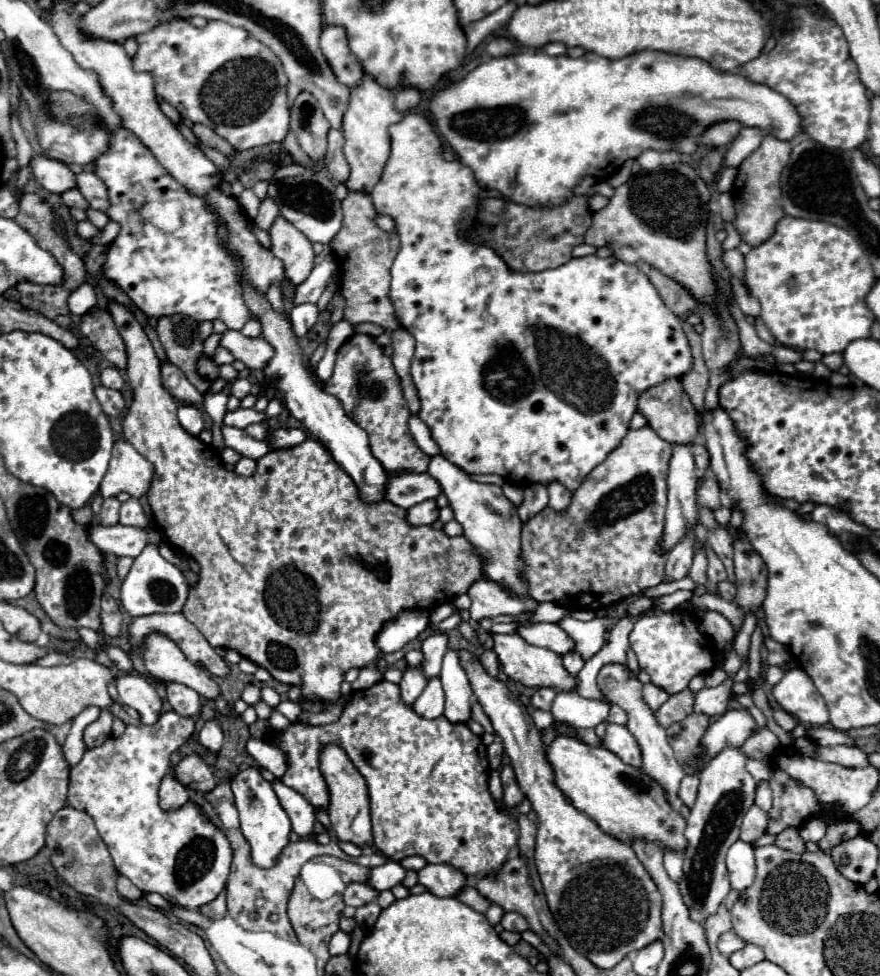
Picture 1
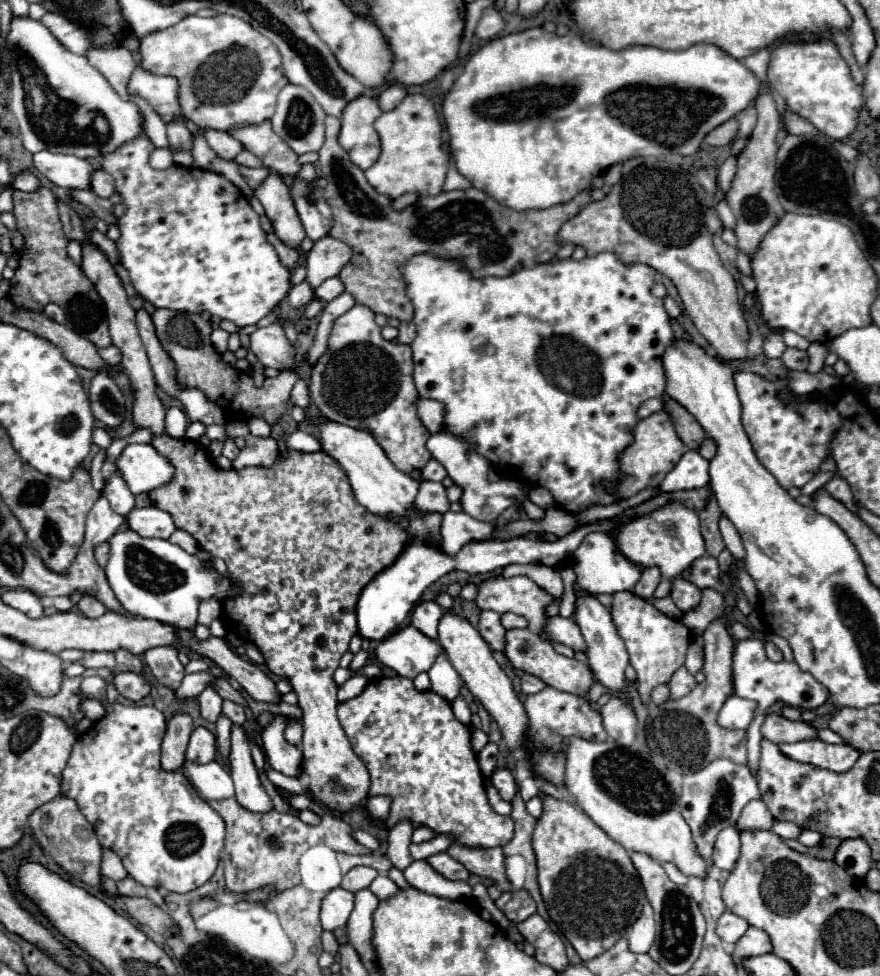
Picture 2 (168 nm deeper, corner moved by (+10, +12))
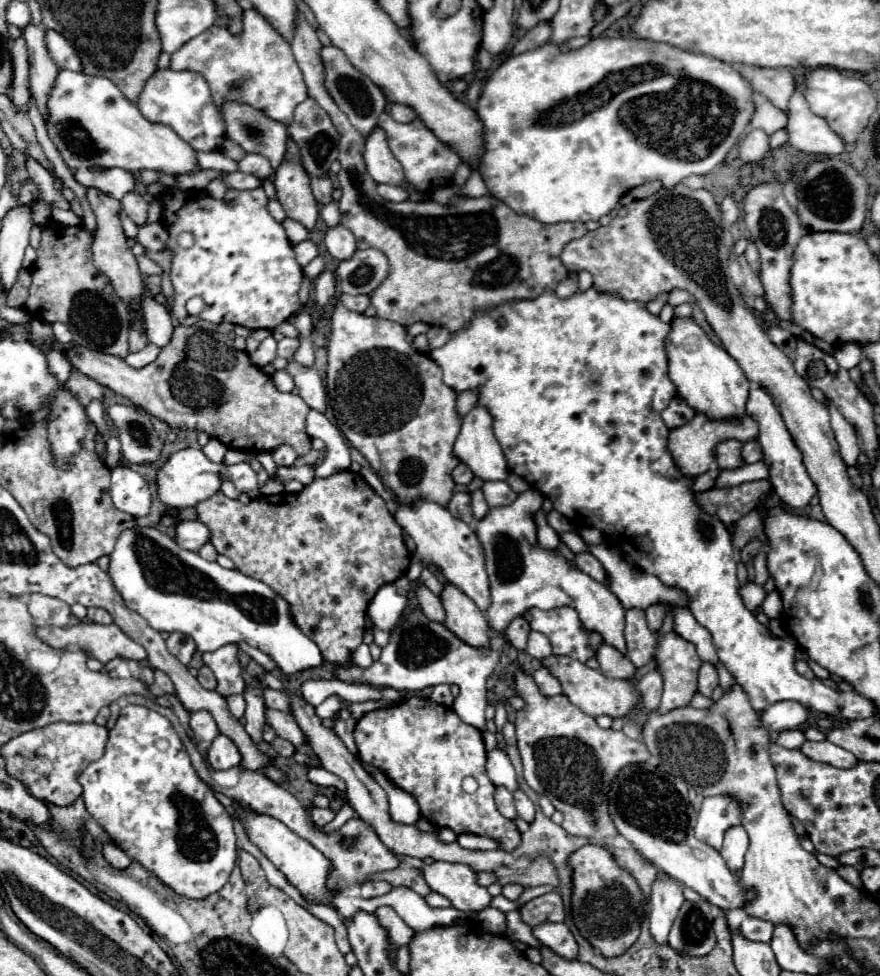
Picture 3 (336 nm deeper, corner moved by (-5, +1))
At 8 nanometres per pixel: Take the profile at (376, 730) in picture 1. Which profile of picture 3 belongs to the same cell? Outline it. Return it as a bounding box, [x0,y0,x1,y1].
[354,697,520,851]

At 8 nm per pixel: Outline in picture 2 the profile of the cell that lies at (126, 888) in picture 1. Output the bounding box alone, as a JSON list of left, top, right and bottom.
[101,848,127,880]

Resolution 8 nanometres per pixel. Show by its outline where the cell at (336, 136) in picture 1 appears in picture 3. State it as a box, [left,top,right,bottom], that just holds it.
[290,11,588,331]

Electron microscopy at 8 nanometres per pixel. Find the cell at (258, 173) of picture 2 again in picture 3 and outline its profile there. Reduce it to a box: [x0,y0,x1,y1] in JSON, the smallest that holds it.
[224,171,262,189]

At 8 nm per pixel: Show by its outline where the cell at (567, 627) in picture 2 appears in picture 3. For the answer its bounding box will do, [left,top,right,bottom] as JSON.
[596,643,636,679]

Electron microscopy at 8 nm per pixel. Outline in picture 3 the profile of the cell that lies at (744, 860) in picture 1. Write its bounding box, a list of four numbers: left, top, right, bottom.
[720,827,748,873]

